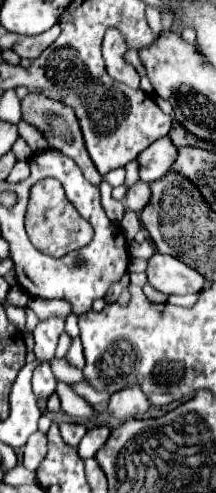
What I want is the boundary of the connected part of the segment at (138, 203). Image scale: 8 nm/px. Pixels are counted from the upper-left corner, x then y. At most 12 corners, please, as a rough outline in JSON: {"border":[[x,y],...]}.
{"border":[[148,183],[128,189],[126,209],[140,213],[152,197]]}

